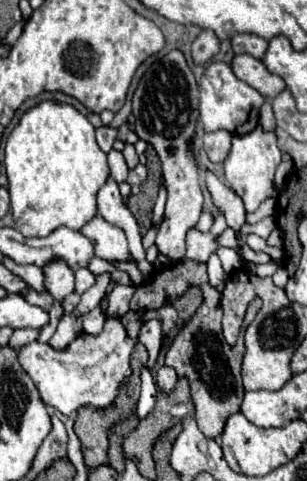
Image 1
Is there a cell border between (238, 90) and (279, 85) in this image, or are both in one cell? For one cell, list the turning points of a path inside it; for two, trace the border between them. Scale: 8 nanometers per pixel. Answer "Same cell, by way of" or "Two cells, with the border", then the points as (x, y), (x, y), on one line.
Two cells, with the border (231, 64), (234, 75), (244, 81), (244, 83), (248, 83), (250, 87), (254, 87), (267, 100)

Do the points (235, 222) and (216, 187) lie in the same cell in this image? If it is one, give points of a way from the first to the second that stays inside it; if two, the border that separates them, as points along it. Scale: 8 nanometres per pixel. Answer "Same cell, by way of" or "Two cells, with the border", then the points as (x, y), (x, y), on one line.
Same cell, by way of (230, 206)

